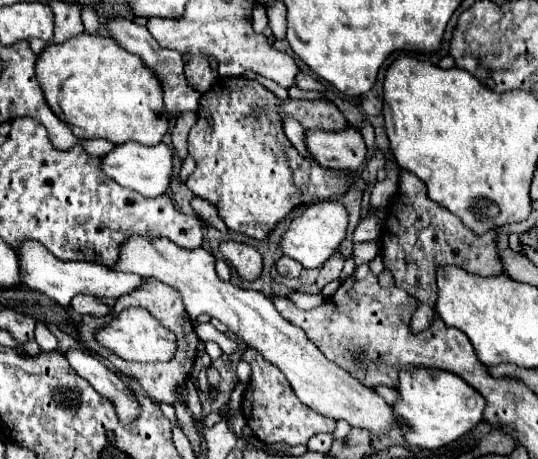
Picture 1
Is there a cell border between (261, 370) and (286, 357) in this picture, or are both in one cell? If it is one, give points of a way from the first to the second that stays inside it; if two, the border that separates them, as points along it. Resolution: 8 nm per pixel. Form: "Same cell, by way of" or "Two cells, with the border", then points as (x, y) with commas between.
Two cells, with the border (247, 347), (252, 347), (270, 364), (276, 365), (292, 385), (297, 399), (300, 399), (301, 403), (310, 407)

